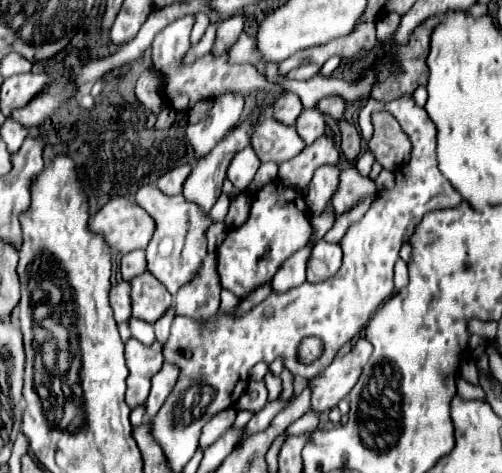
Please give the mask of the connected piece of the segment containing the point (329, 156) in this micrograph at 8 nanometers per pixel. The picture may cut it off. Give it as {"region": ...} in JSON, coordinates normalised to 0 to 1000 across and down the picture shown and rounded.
{"region":[[[641,285],[622,307],[606,311],[586,336],[558,345],[554,378],[570,395],[606,400],[606,395],[614,395],[629,353],[637,353],[645,345],[673,345],[673,332],[677,332],[677,323],[665,311],[665,298],[649,285]]]}

